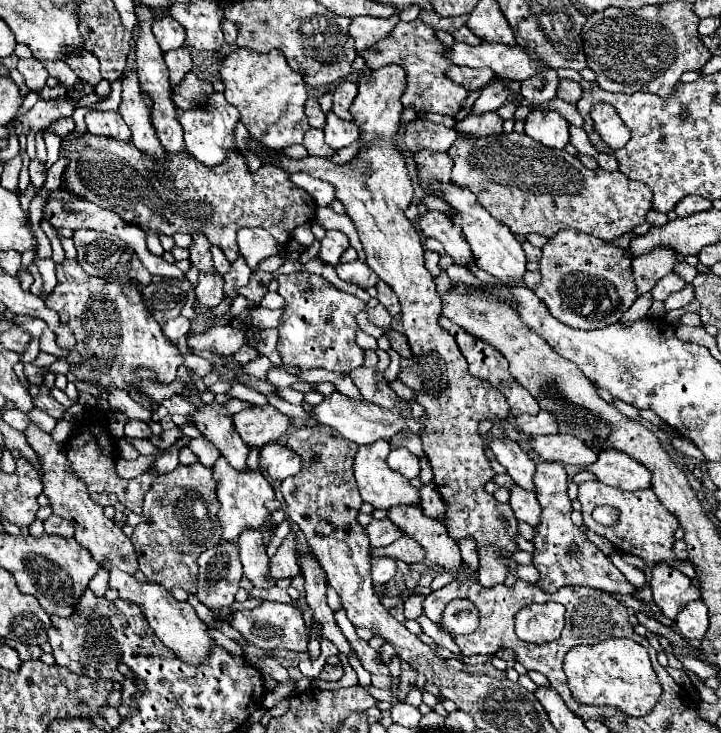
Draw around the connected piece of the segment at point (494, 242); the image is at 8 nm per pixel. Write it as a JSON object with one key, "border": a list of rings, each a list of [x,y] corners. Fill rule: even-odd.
{"border":[[[437,181],[431,183],[431,187],[435,191],[439,191],[441,197],[451,203],[453,209],[457,209],[457,215],[451,213],[451,219],[455,221],[455,225],[459,225],[463,229],[465,239],[473,247],[471,251],[473,251],[473,257],[475,257],[477,267],[483,269],[483,271],[487,271],[489,275],[497,277],[499,281],[503,281],[507,287],[515,287],[517,285],[515,281],[523,279],[523,275],[527,273],[527,269],[525,269],[527,259],[525,259],[525,253],[523,253],[521,243],[515,239],[515,235],[509,231],[509,227],[503,225],[501,221],[497,221],[495,217],[491,217],[489,211],[485,211],[477,203],[475,195],[473,193],[467,193],[467,189],[459,189],[453,183],[443,185],[443,183],[437,183]]]}

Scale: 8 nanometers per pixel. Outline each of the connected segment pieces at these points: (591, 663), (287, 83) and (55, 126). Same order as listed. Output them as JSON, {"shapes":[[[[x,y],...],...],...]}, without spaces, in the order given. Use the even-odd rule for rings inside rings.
{"shapes":[[[[607,639],[599,645],[579,645],[565,655],[565,675],[571,697],[583,705],[607,705],[629,717],[647,715],[659,701],[663,689],[651,667],[649,653],[631,639]]],[[[237,49],[221,63],[221,81],[225,85],[225,97],[241,113],[241,121],[253,139],[269,149],[285,149],[289,145],[303,143],[303,135],[309,129],[303,105],[307,101],[307,89],[303,77],[295,73],[287,59],[271,51],[259,55],[251,49]]],[[[61,117],[59,121],[53,121],[53,123],[43,131],[43,135],[45,135],[45,133],[53,133],[53,135],[63,137],[63,135],[67,135],[67,133],[73,131],[73,129],[75,129],[73,117]]]]}

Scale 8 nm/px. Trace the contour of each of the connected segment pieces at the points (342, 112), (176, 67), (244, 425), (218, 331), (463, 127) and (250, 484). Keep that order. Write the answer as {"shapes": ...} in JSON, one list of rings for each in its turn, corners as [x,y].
{"shapes":[[[[347,79],[341,81],[339,85],[335,85],[333,89],[333,113],[339,115],[345,121],[351,121],[351,113],[349,113],[349,105],[353,103],[357,95],[357,81],[355,79]]],[[[183,45],[175,51],[169,51],[165,55],[165,65],[169,67],[169,75],[171,75],[171,83],[177,85],[187,71],[191,71],[191,55],[189,55],[189,47]]],[[[251,405],[251,409],[239,411],[233,421],[235,431],[251,447],[263,447],[277,441],[293,425],[293,419],[273,405]]],[[[215,325],[203,333],[191,333],[187,337],[187,345],[191,349],[217,351],[221,355],[233,355],[245,343],[245,333],[231,325]]],[[[487,111],[481,115],[465,117],[457,125],[457,131],[463,135],[493,135],[503,131],[501,125],[503,125],[503,119],[497,115],[497,111]]],[[[221,455],[219,461],[213,465],[213,475],[215,475],[215,481],[217,481],[217,499],[221,503],[219,521],[225,527],[223,537],[229,539],[229,541],[235,541],[239,537],[239,533],[245,531],[245,529],[257,529],[257,531],[265,533],[267,531],[265,525],[269,523],[269,513],[265,509],[265,501],[273,499],[275,493],[271,489],[271,485],[267,483],[267,479],[261,475],[261,471],[245,469],[243,473],[239,473]]]]}

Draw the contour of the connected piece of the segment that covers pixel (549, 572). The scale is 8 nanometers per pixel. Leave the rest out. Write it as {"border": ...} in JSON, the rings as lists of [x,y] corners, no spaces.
{"border":[[[539,463],[537,465],[537,473],[535,473],[535,495],[537,501],[541,505],[541,521],[539,525],[535,525],[535,535],[531,539],[531,543],[535,545],[535,553],[533,553],[533,563],[537,567],[537,571],[541,573],[541,579],[535,583],[537,587],[545,589],[547,593],[555,593],[561,587],[573,587],[573,585],[587,585],[593,589],[601,589],[607,593],[621,593],[621,595],[633,595],[635,587],[625,579],[625,575],[609,561],[607,555],[603,555],[591,541],[587,541],[587,535],[575,527],[571,523],[571,499],[567,495],[567,473],[565,467],[559,463]]]}

